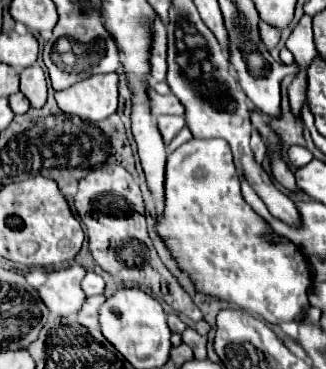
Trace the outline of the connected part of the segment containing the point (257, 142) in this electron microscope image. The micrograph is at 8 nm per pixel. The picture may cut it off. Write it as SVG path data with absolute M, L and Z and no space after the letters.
M253 131L251 133L251 149L253 149L253 153L255 153L255 159L257 159L257 163L263 163L263 137L259 135L259 131Z

